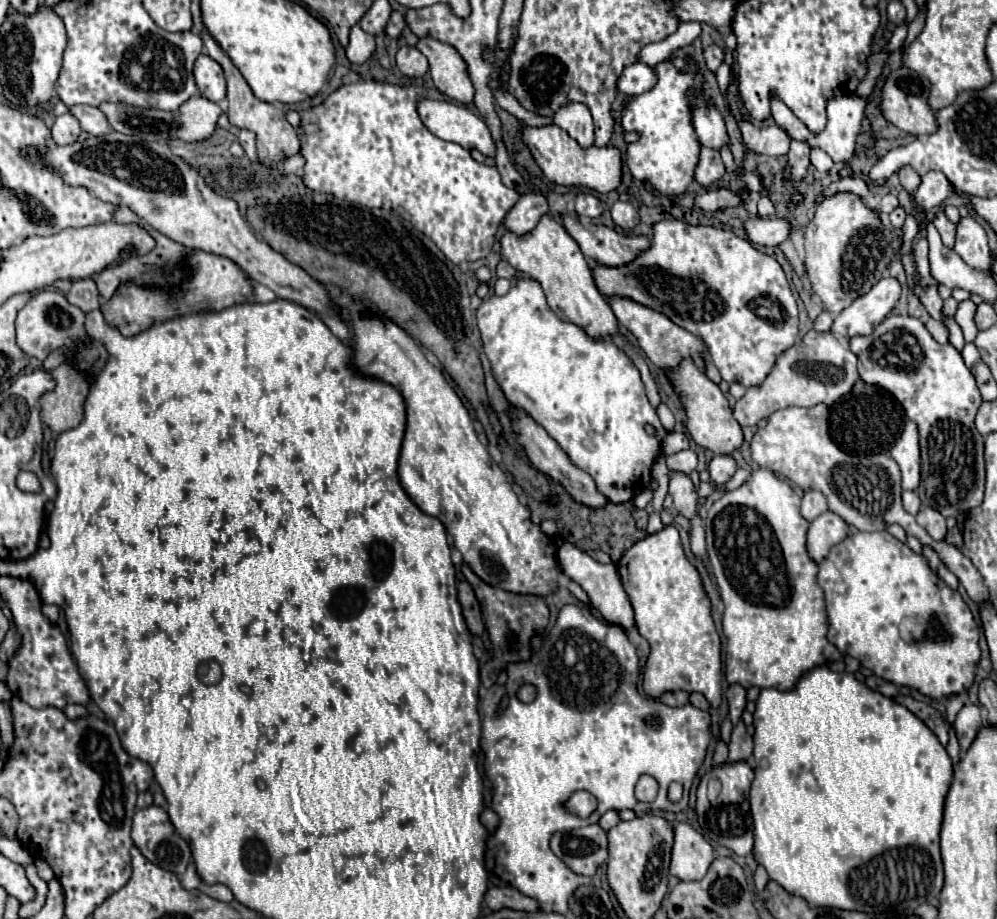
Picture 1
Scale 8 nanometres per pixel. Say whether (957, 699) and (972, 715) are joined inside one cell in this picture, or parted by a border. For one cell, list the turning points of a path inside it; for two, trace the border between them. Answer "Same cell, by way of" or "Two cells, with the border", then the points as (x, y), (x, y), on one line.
Two cells, with the border (952, 725), (955, 722), (958, 712), (965, 706), (965, 703), (968, 702)

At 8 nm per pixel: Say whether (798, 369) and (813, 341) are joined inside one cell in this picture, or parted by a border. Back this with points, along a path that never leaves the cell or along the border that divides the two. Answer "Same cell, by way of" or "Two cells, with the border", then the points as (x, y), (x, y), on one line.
Same cell, by way of (810, 355)

